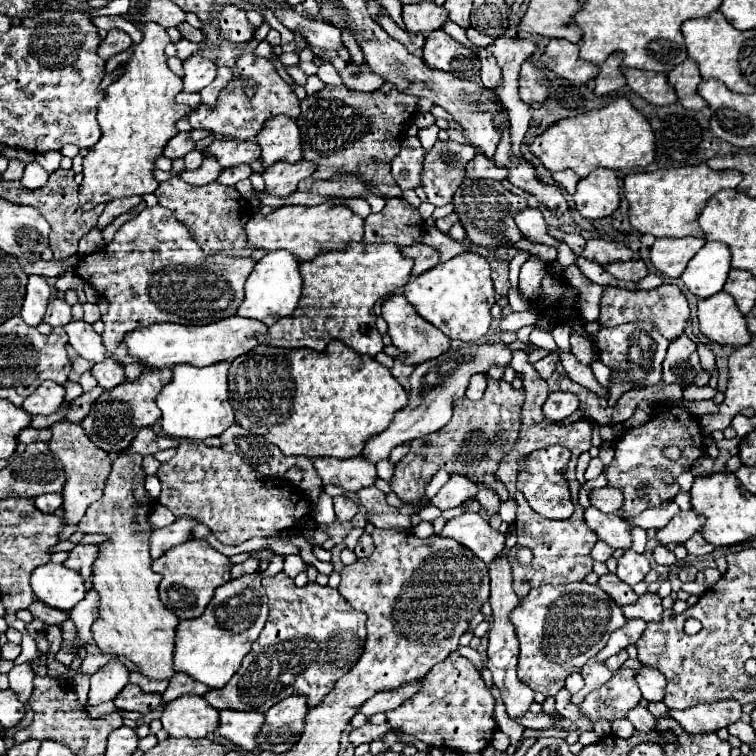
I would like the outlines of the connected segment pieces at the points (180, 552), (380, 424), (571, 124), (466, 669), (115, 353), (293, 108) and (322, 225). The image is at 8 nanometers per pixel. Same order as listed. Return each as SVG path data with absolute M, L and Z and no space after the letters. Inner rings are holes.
M190 539L182 545L176 545L174 549L170 549L168 553L164 553L160 559L152 563L152 571L162 575L158 587L160 599L180 619L200 617L206 605L210 603L210 599L214 597L216 587L230 581L230 569L232 563L228 561L228 557L212 549L204 539Z
M330 341L322 353L312 349L278 349L258 345L250 353L232 361L228 383L236 423L256 435L266 437L284 455L336 459L358 457L362 455L366 441L382 433L392 423L392 417L408 403L408 393L384 365L380 365L374 357L354 353L342 341Z
M620 97L604 109L558 121L536 137L536 141L530 145L530 151L548 171L572 169L580 179L584 179L598 167L614 171L648 167L656 155L656 137L646 117L626 97Z
M456 651L428 671L420 691L410 697L410 701L404 701L398 709L386 713L392 731L382 739L386 745L392 745L398 741L398 733L406 733L428 747L450 747L460 753L480 753L490 745L496 731L494 705L496 701L484 685L478 669Z
M156 205L146 207L132 221L124 223L116 231L114 241L102 251L80 257L76 273L110 303L108 315L102 317L106 357L124 365L126 379L136 379L144 373L144 367L140 361L132 361L128 349L122 347L124 337L132 329L152 323L208 325L236 315L244 301L244 283L254 265L256 261L252 257L204 255L188 227L172 211Z
M246 53L236 61L236 71L238 71L238 77L234 77L230 85L224 89L224 93L220 93L218 103L214 107L200 105L188 115L188 121L192 123L194 129L208 129L214 135L248 141L258 135L258 131L264 127L264 121L268 121L270 117L288 115L296 119L300 115L300 101L296 93L282 81L282 77L276 73L274 65L268 59ZM246 81L256 81L260 85L258 89L254 89L254 97L244 95Z
M324 201L320 205L286 205L274 209L270 215L256 213L246 225L248 243L262 251L286 249L294 253L300 261L314 259L324 251L346 249L352 241L362 241L364 237L364 219L358 217L350 207L336 205L334 201Z

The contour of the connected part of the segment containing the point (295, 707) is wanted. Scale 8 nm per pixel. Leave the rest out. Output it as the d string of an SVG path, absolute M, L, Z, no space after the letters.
M302 695L288 697L280 703L276 703L266 713L266 723L262 725L262 735L258 737L258 749L264 749L270 745L270 751L274 753L286 753L300 733L304 731L308 713L308 699Z

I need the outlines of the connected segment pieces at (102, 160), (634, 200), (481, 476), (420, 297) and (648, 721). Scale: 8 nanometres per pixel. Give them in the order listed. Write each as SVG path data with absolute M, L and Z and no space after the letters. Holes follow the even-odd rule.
M146 23L142 31L144 41L132 47L132 59L122 65L124 75L108 87L108 97L102 99L98 107L98 123L102 129L102 137L84 157L84 181L78 191L78 201L84 211L90 211L96 205L108 203L116 197L154 193L158 181L154 179L152 169L162 151L154 147L144 147L152 145L152 141L132 141L132 137L156 137L156 141L160 141L160 149L164 149L166 143L178 133L176 123L184 117L184 113L188 113L186 105L174 101L174 97L182 91L182 79L174 75L166 63L164 49L170 43L166 29L154 23ZM144 161L146 167L142 167Z
M708 165L656 169L654 173L630 173L624 179L624 193L630 203L630 223L640 233L652 233L654 237L704 237L704 231L698 225L698 215L704 205L718 191L736 189L740 181L740 171L712 171Z
M488 379L486 393L480 401L470 401L462 397L452 403L454 415L448 425L440 431L430 433L428 437L410 441L410 451L396 463L394 477L390 481L392 491L408 501L416 503L422 495L430 479L440 471L448 471L450 475L462 475L472 483L480 483L488 489L502 489L502 485L494 479L494 473L506 453L514 447L520 429L520 409L524 403L524 389L514 389L504 379L494 381Z
M464 253L404 285L404 297L416 313L438 327L446 337L460 341L478 341L490 329L490 309L496 303L496 291L490 277L488 261L478 253Z
M642 705L634 707L634 709L628 713L628 721L636 727L636 731L652 731L652 729L656 729L656 719L654 719L654 715L652 715L646 707L642 707Z

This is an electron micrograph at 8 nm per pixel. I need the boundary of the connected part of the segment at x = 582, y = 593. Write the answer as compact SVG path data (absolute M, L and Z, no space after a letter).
M586 581L568 583L568 585L542 585L540 589L532 589L526 597L520 599L520 605L510 613L510 621L516 627L516 637L520 641L520 659L518 659L518 679L526 683L532 691L540 691L546 697L556 697L556 693L564 687L564 681L570 673L582 669L582 665L594 657L608 643L610 633L624 625L626 617L622 609L598 587Z

